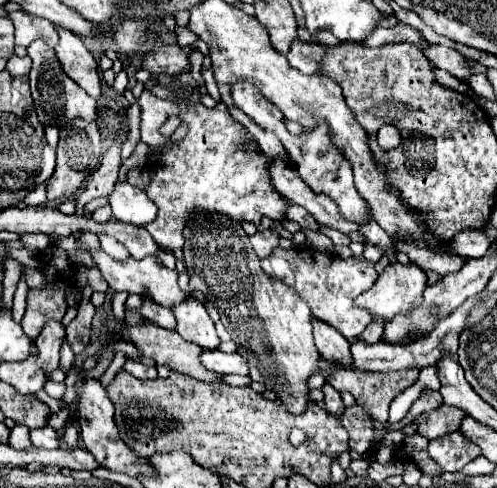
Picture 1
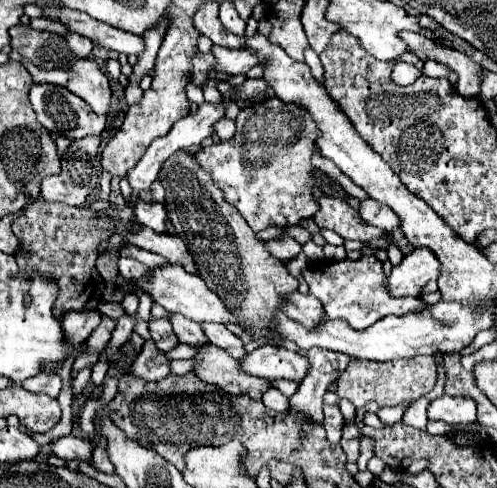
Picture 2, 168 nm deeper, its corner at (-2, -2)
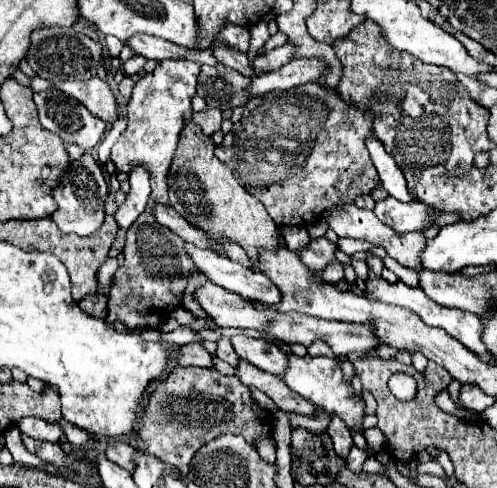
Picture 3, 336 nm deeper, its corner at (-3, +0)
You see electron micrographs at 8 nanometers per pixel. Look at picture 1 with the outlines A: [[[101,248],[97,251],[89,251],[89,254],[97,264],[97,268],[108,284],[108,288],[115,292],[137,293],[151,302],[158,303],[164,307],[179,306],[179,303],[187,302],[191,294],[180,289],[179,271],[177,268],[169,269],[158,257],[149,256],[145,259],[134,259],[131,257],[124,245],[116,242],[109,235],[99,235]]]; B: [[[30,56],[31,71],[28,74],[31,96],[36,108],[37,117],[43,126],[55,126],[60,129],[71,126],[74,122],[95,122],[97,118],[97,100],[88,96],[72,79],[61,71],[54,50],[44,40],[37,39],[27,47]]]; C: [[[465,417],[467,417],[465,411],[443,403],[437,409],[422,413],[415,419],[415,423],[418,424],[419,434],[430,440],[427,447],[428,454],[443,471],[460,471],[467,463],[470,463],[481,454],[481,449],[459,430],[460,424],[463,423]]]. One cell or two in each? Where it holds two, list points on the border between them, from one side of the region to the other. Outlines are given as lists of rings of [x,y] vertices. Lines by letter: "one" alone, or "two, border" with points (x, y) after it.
A: two, border (101, 247), (113, 258), (125, 259), (130, 257)
B: one
C: two, border (458, 430), (444, 434), (430, 440)

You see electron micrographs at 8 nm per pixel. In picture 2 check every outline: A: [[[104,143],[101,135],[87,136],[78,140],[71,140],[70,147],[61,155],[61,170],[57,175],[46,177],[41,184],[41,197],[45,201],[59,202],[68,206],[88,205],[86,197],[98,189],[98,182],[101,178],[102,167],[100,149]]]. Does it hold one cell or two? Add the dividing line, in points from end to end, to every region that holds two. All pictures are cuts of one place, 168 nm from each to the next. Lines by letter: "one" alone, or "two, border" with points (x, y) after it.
A: one

